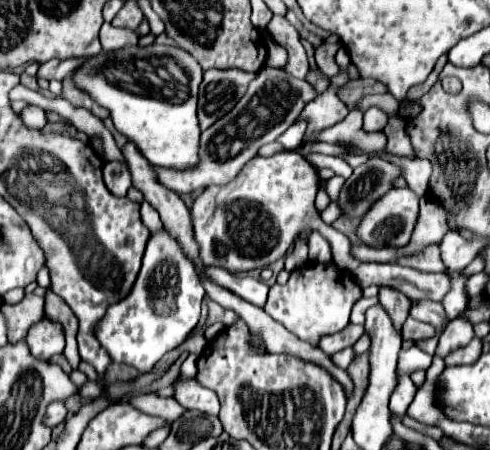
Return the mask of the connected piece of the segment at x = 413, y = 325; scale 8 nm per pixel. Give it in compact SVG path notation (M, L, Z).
M409 317L405 321L405 325L403 325L401 335L403 335L403 339L409 339L409 341L417 343L417 341L435 337L435 329L431 325L427 325L427 323L421 323L421 321L415 321L413 317Z

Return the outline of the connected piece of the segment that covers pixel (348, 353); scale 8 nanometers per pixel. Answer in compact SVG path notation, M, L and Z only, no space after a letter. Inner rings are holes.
M349 347L349 349L343 349L343 351L335 353L335 355L331 357L331 361L333 361L339 369L345 369L345 367L353 361L353 349Z

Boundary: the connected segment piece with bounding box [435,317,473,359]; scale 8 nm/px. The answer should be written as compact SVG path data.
M457 317L441 333L435 355L439 355L441 359L445 359L451 351L455 351L459 347L465 347L471 339L473 339L473 325L469 321Z

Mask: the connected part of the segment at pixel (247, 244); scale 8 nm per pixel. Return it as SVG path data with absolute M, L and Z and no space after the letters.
M297 151L253 157L235 181L223 187L207 187L195 199L191 217L195 239L201 247L201 261L209 267L223 267L233 273L263 269L285 257L301 231L319 229L331 243L332 260L337 267L353 271L361 262L351 255L351 241L322 221L315 207L317 189L317 171Z

